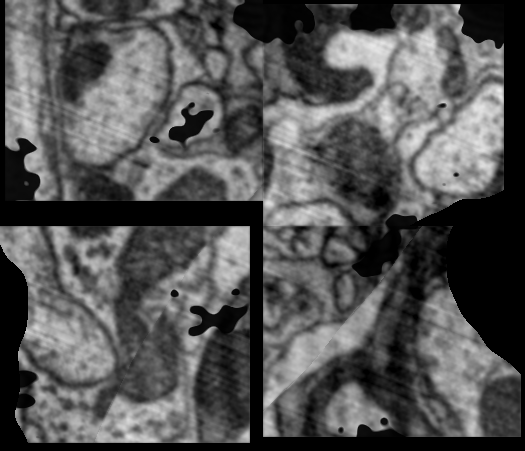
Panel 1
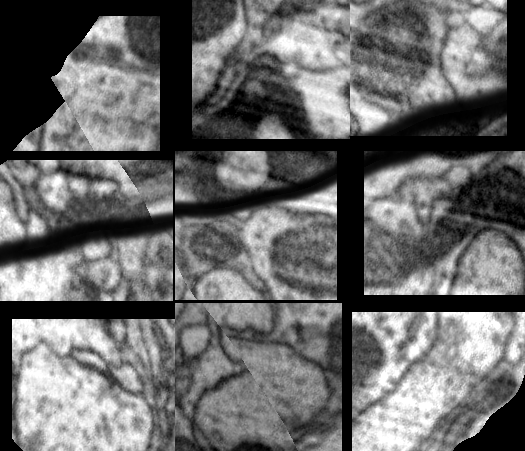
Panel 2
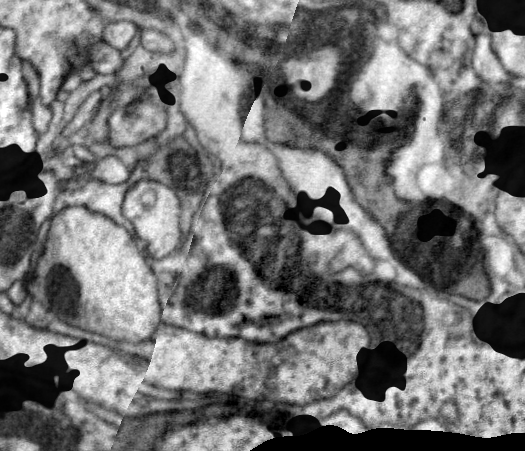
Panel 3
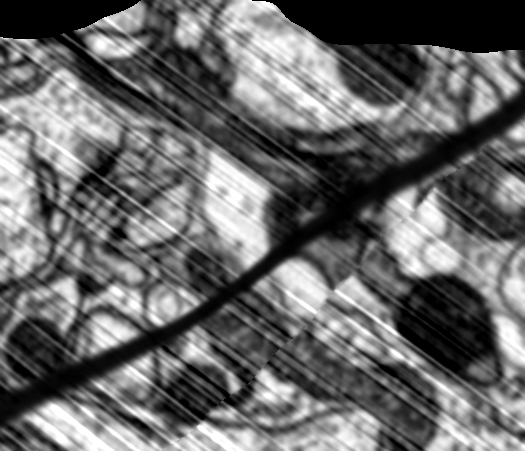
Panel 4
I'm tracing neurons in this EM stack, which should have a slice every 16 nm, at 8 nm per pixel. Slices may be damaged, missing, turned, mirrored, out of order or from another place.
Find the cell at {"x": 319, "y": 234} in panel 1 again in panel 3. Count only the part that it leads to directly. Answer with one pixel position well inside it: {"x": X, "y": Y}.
{"x": 105, "y": 60}

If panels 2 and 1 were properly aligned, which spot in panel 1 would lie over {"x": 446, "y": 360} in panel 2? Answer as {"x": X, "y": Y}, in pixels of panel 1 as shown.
{"x": 43, "y": 291}

